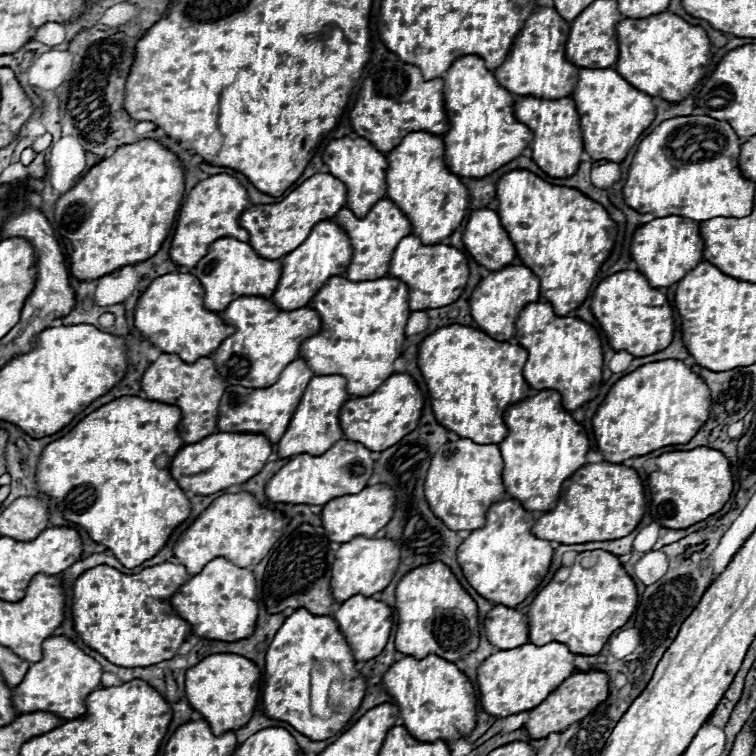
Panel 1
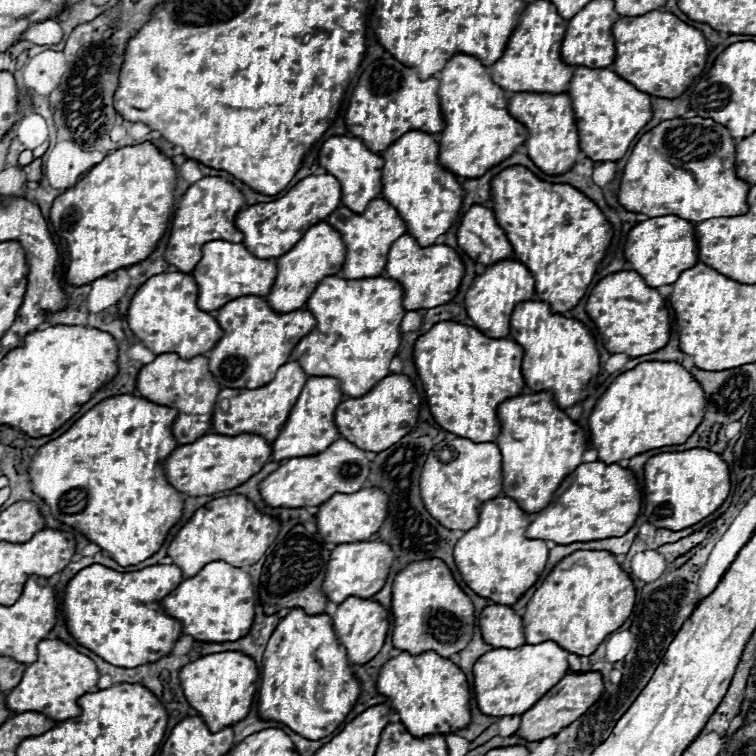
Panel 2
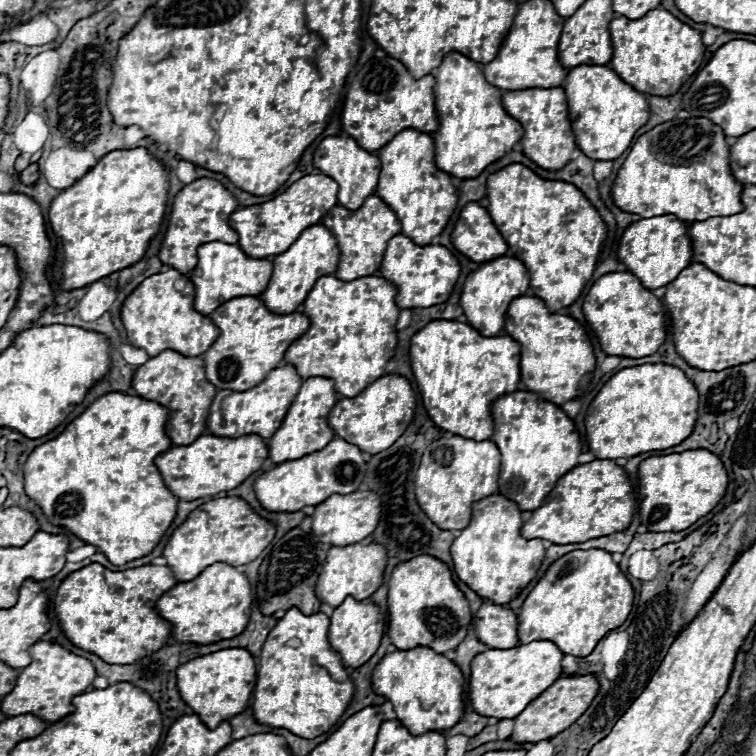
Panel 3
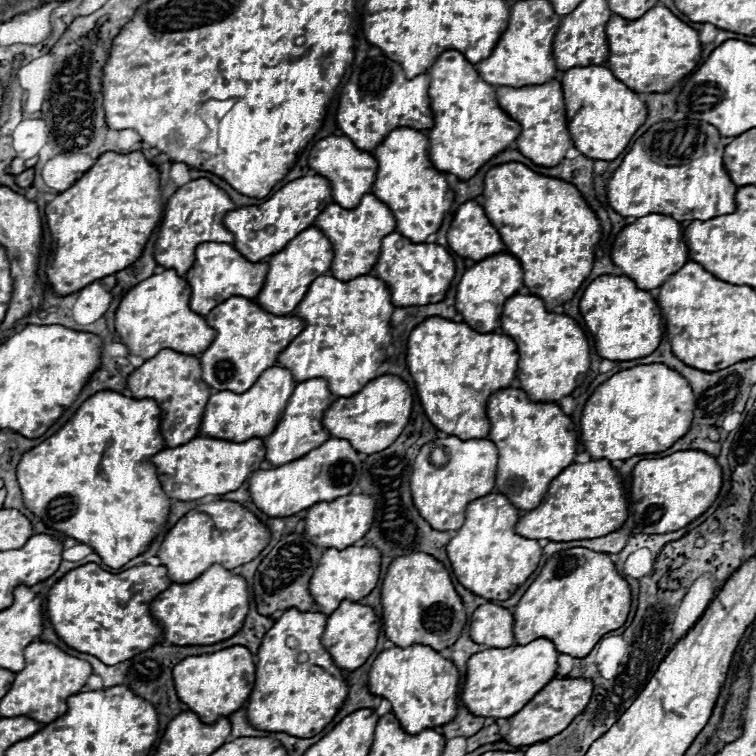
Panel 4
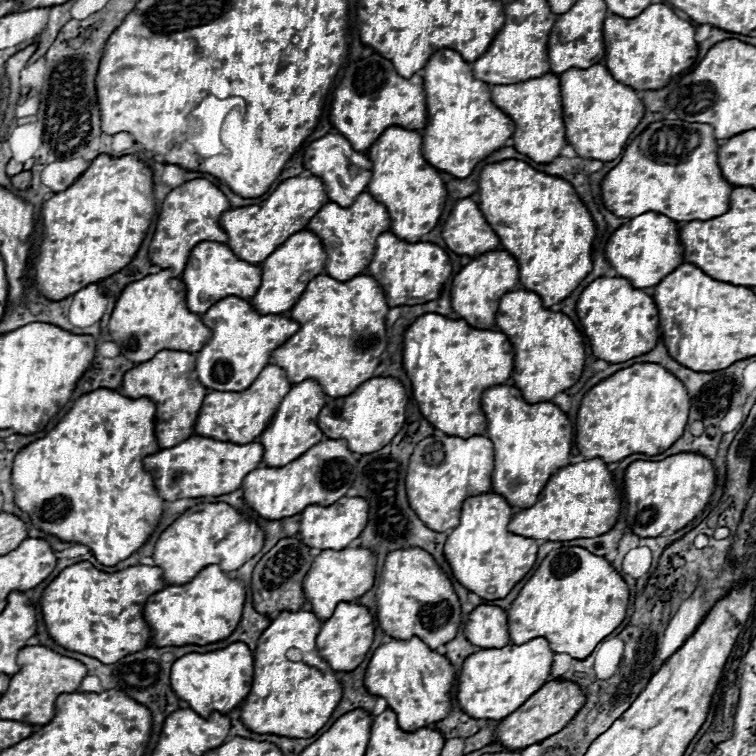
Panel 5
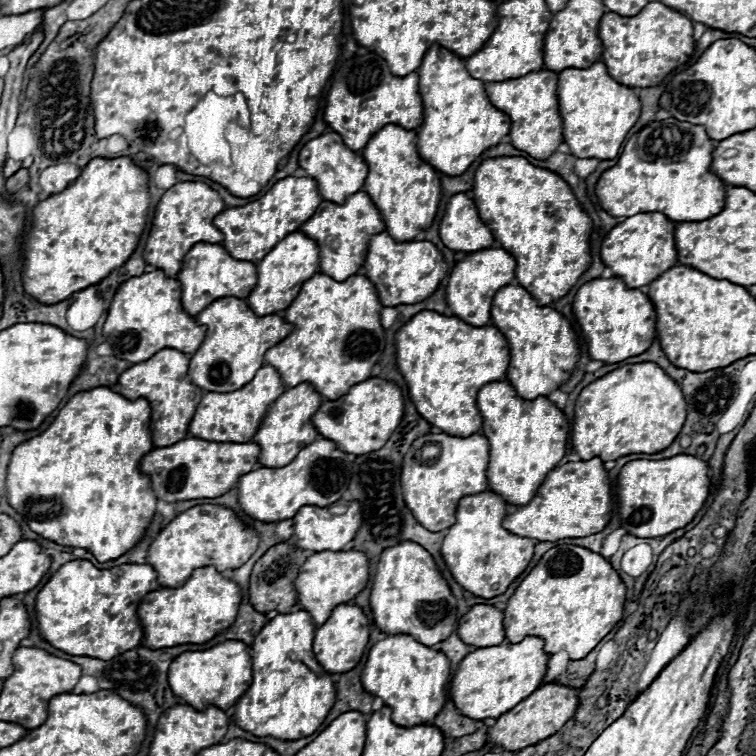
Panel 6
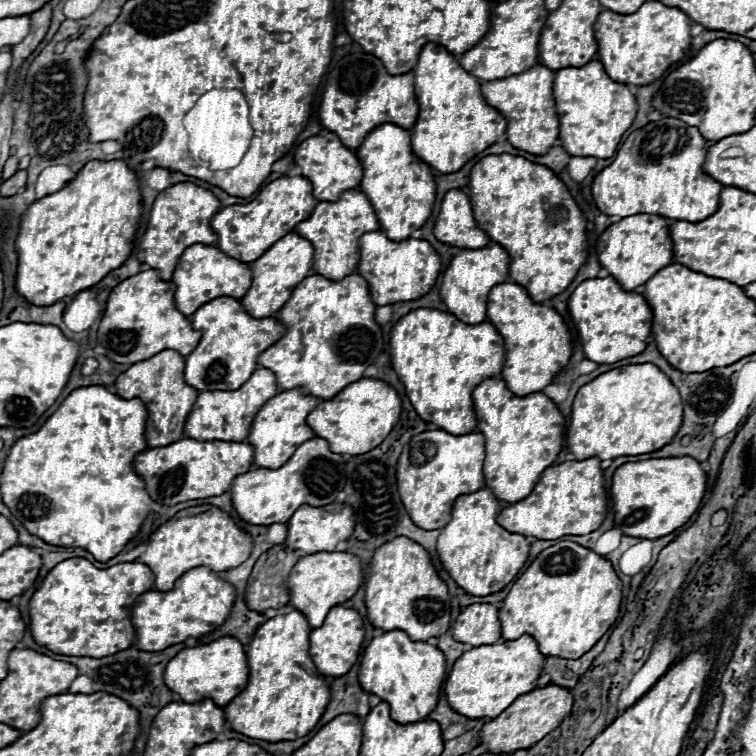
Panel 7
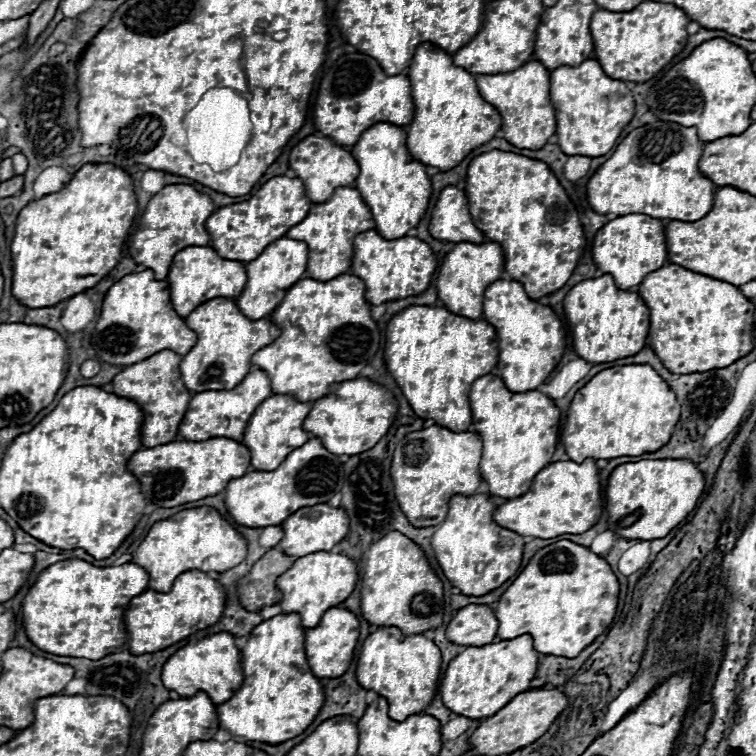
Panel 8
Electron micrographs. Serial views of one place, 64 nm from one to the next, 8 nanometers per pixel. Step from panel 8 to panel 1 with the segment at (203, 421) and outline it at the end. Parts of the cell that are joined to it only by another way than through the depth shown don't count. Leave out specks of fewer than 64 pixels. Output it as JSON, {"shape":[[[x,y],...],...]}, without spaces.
{"shape":[[[300,358],[286,366],[280,380],[268,388],[244,388],[244,386],[228,386],[222,400],[220,400],[220,416],[218,416],[218,430],[220,432],[252,432],[264,434],[272,444],[280,442],[280,434],[288,428],[292,420],[292,410],[300,404],[300,394],[304,394],[308,382],[314,378],[308,364]]]}

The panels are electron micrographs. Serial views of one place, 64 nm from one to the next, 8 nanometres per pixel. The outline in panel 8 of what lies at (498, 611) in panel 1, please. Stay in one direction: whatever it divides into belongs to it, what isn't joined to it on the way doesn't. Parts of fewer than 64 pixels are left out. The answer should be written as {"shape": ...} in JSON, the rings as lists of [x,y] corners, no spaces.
{"shape":[[[468,604],[458,610],[446,628],[446,636],[454,644],[484,646],[492,644],[498,632],[494,610],[484,604]]]}

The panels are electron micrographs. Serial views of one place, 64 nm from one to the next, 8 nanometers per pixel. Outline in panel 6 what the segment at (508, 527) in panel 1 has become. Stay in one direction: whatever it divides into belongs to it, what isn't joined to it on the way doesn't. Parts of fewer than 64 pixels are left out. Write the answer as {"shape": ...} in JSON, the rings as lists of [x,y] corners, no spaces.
{"shape":[[[480,492],[474,496],[464,496],[458,502],[456,524],[448,528],[442,546],[442,558],[450,568],[456,582],[480,596],[494,598],[508,590],[508,586],[528,568],[534,556],[534,540],[522,538],[504,530],[502,520],[508,514],[508,504],[494,492]]]}

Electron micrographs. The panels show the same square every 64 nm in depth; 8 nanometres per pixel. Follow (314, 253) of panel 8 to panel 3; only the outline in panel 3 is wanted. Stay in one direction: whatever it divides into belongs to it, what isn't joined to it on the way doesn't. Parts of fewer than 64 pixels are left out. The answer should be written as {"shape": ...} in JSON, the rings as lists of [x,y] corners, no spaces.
{"shape":[[[370,196],[364,202],[364,206],[358,210],[334,206],[320,220],[320,224],[324,224],[328,230],[332,230],[340,244],[340,262],[338,262],[338,270],[336,270],[336,278],[340,278],[340,280],[356,280],[356,278],[372,276],[374,272],[378,272],[378,268],[384,260],[388,240],[402,232],[400,220],[390,210],[390,206],[384,204],[378,196]]]}

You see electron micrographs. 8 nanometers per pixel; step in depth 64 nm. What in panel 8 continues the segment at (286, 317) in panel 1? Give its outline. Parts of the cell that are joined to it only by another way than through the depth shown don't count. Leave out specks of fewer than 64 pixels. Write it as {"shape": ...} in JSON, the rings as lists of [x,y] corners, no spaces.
{"shape":[[[214,298],[200,304],[192,314],[186,316],[186,324],[194,332],[198,332],[196,346],[182,358],[180,364],[182,382],[192,392],[232,390],[252,370],[250,364],[252,354],[272,344],[282,334],[282,330],[268,318],[262,320],[246,318],[236,306],[236,302],[228,298]]]}

